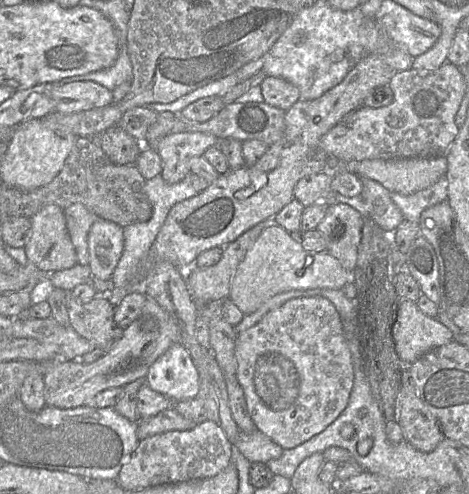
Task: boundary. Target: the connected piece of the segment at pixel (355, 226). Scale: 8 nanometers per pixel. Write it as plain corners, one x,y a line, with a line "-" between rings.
333,203
316,228
324,236
328,252
348,271
356,269
363,224
364,217
353,207

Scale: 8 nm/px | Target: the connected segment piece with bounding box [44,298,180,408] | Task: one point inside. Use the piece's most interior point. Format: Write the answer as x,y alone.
68,383

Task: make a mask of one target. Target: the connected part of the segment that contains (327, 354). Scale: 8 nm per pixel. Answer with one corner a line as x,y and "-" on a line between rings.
325,297
293,298
268,312
257,324
237,333
237,380
256,429
279,445
292,449
325,430
346,408
354,382
349,342
341,318

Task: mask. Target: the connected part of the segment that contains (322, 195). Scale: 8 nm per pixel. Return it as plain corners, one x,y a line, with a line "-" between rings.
323,172
302,177
295,185
294,198
304,207
327,202
332,194
332,178

